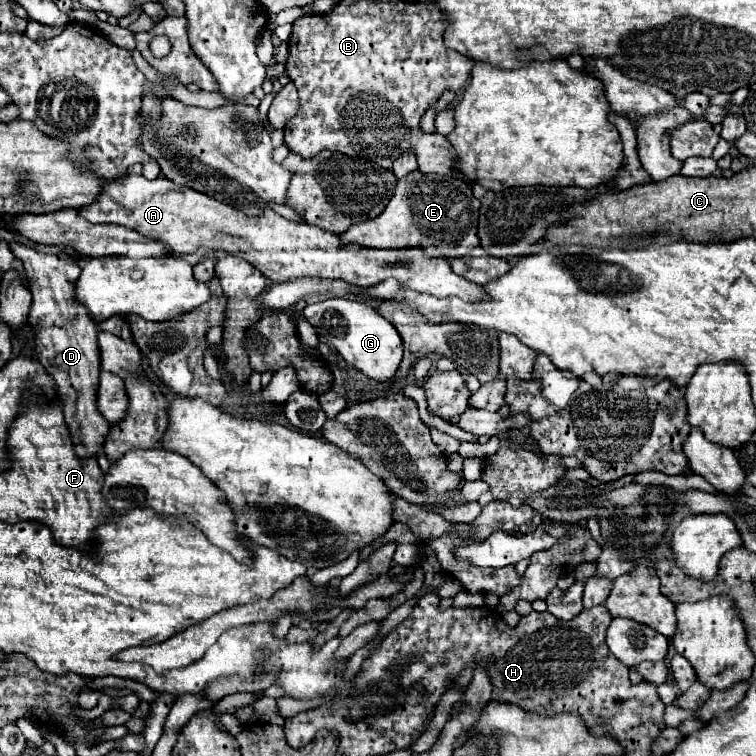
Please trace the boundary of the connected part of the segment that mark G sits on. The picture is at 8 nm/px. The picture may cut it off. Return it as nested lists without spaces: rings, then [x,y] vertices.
[[[329,298],[323,302],[307,304],[303,310],[303,318],[315,328],[319,340],[333,346],[345,358],[345,362],[349,362],[369,378],[383,382],[395,376],[403,358],[401,336],[397,334],[395,326],[365,300]]]

